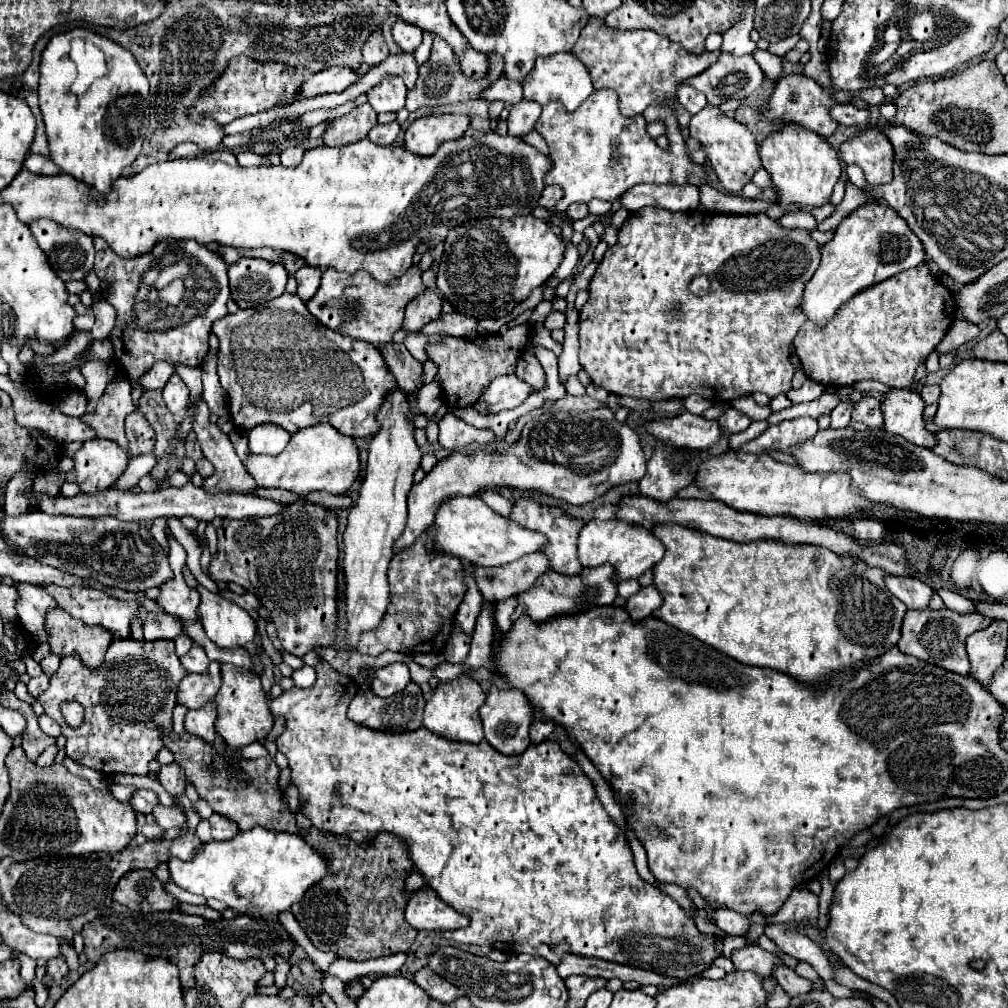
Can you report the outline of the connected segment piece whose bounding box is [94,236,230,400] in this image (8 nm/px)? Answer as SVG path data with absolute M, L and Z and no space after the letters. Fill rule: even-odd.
M94 238L96 246L96 264L94 272L98 278L104 278L106 282L106 300L116 308L118 320L116 328L110 334L110 340L114 344L114 360L120 364L120 368L126 372L128 380L132 382L132 398L138 400L142 392L138 390L138 378L152 368L152 364L164 360L170 364L186 364L186 366L200 366L204 356L208 354L208 332L212 328L212 322L226 316L226 302L230 298L228 288L228 262L224 262L220 252L208 250L204 244L196 244L196 240L186 242L160 242L152 252L138 256L138 258L120 258L112 248L108 248L106 240ZM176 252L176 254L196 254L194 262L194 278L192 286L188 284L184 288L184 298L178 306L170 304L138 304L138 290L142 282L142 274L148 272L164 254Z

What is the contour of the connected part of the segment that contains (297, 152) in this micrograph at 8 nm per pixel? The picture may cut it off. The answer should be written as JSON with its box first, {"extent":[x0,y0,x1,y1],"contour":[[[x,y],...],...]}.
{"extent":[280,144,304,168],"contour":[[[296,144],[296,146],[286,148],[286,150],[280,154],[282,166],[286,166],[286,168],[296,168],[298,162],[302,160],[302,154],[304,154],[304,146],[302,146],[302,144]]]}

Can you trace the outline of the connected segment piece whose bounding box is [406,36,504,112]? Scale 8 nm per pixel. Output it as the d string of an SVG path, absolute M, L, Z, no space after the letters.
M436 36L434 38L434 46L432 46L432 54L430 54L430 62L420 68L420 82L424 86L430 86L430 88L414 88L414 90L410 90L408 92L408 108L406 110L412 112L412 110L416 110L420 106L440 106L440 104L454 104L454 102L478 98L478 94L486 86L490 86L494 80L498 80L504 74L504 62L502 62L500 56L488 56L488 60L490 60L488 78L480 80L480 82L470 82L470 80L466 80L462 76L458 60L456 60L456 54L452 52L452 48L440 36Z

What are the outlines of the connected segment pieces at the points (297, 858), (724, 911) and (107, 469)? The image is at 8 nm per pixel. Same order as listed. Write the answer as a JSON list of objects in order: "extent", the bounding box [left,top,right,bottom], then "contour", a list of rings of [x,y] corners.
[{"extent":[168,828,328,916],"contour":[[[252,828],[238,832],[232,840],[204,844],[190,862],[172,858],[168,862],[172,880],[204,898],[218,898],[230,910],[248,916],[278,916],[300,902],[312,884],[318,884],[328,872],[328,858],[320,856],[300,834],[272,832],[266,828]]]},{"extent":[716,908,750,936],"contour":[[[720,908],[720,910],[716,910],[716,926],[726,934],[746,936],[750,932],[750,918],[740,916],[728,908]]]},{"extent":[72,438,128,494],"contour":[[[104,438],[84,442],[72,460],[76,482],[86,494],[110,488],[128,466],[128,454]]]}]

